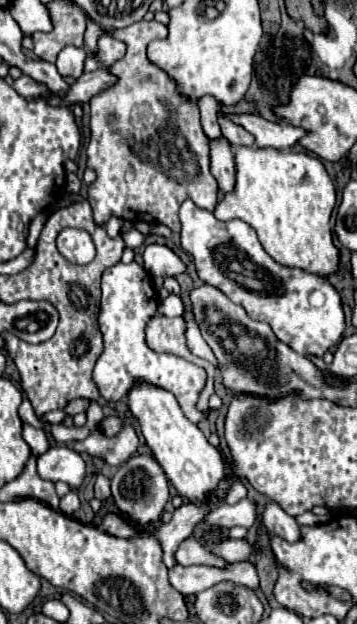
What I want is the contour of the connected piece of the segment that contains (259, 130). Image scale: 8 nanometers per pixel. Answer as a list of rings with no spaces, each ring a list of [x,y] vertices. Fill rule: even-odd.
[[[226,114],[234,124],[246,128],[254,138],[258,148],[290,148],[302,136],[304,130],[286,122],[270,122],[258,114]]]

